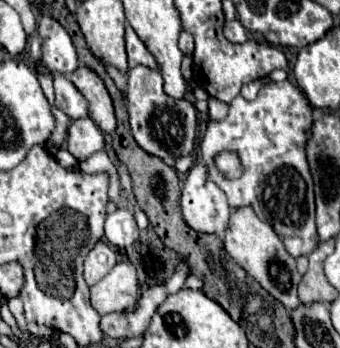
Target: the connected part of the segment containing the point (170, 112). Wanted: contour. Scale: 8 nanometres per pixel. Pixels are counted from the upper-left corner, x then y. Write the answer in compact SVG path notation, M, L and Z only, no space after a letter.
M138 65L128 71L126 101L132 137L144 151L164 159L168 165L192 151L196 139L196 109L188 99L170 99L162 91L162 75L156 69Z

